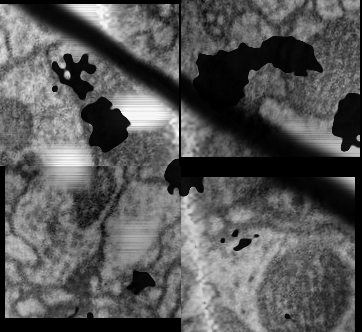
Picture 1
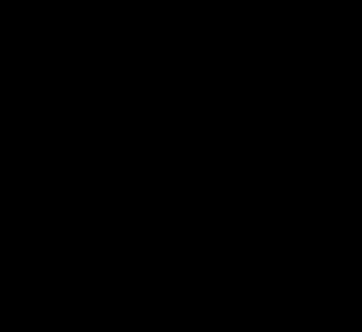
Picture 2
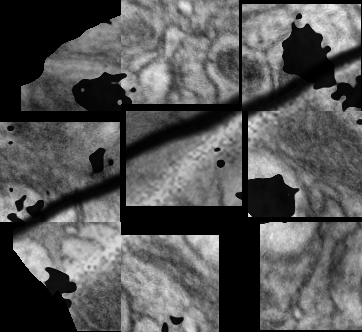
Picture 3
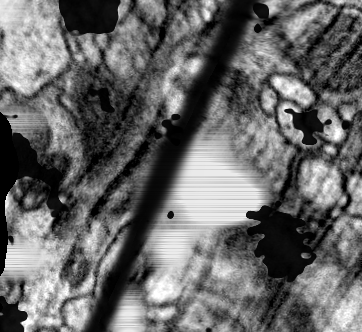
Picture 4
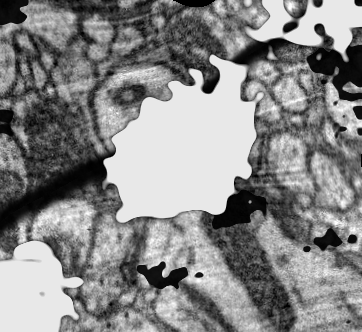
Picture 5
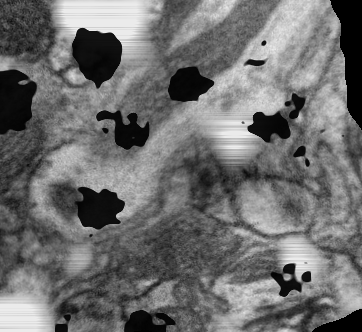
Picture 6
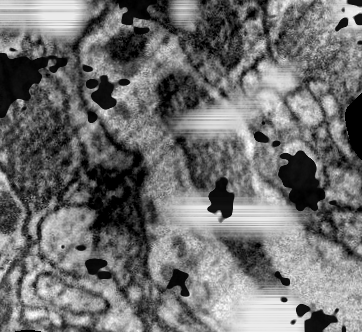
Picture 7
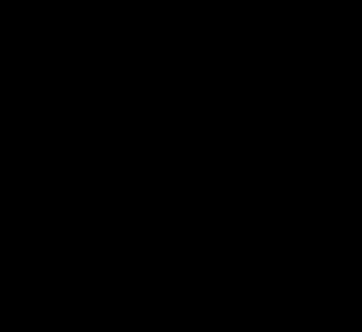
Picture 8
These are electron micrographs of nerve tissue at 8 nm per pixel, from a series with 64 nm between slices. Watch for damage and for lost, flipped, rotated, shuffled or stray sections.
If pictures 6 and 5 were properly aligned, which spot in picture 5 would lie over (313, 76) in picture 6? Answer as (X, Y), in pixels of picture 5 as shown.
(164, 320)

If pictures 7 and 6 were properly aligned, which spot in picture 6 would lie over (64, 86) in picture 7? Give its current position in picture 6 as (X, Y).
(126, 247)

